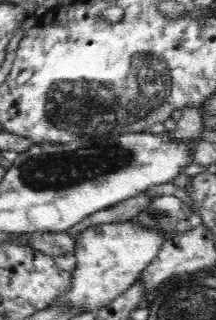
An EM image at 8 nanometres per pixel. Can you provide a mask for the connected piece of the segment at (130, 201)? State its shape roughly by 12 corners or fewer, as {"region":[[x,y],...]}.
{"region":[[154,196],[127,198],[86,216],[65,230],[76,239],[98,224],[133,219]]}

